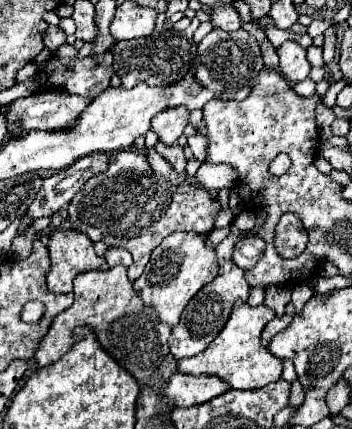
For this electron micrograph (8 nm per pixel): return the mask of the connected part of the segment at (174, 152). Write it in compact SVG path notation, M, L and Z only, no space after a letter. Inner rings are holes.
M157 141L155 149L157 149L157 153L163 155L163 157L165 157L165 159L167 159L179 173L185 171L185 163L187 163L187 159L185 159L185 155L183 155L183 147L181 147L179 143L173 143L173 145L165 147L161 141Z

